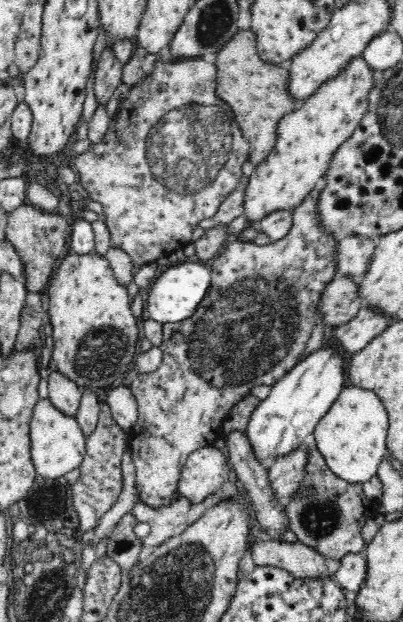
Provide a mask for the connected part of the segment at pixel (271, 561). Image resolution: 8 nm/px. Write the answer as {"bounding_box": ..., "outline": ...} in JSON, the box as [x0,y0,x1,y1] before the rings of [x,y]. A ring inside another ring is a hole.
{"bounding_box":[250,538,334,578],"outline":[[[266,538],[262,542],[253,542],[250,546],[251,557],[256,567],[276,567],[281,570],[288,571],[295,578],[334,578],[329,572],[329,568],[325,566],[326,557],[313,548],[305,546],[301,542],[273,541]]]}

